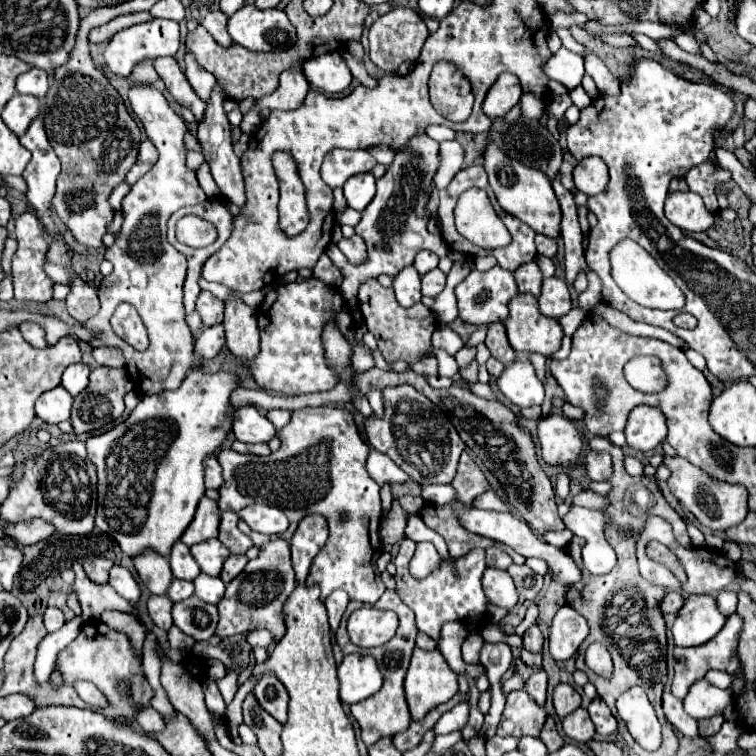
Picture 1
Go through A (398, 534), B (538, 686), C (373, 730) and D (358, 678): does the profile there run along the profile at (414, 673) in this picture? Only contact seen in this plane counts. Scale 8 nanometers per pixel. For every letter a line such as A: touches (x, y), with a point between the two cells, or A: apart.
A: apart
B: apart
C: touches (403, 685)
D: apart

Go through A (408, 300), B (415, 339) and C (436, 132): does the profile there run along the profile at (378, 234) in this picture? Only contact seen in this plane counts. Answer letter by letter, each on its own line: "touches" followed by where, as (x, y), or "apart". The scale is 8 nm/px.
A: touches (402, 269)
B: touches (366, 280)
C: touches (432, 138)

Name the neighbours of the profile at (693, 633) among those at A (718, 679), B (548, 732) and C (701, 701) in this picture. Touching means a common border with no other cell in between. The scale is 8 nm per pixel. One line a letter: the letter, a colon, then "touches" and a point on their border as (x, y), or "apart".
A: apart
B: apart
C: apart

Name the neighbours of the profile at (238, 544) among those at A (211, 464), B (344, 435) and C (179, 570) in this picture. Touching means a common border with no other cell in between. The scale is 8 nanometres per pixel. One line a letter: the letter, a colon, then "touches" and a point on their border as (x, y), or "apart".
A: apart
B: touches (230, 510)
C: apart

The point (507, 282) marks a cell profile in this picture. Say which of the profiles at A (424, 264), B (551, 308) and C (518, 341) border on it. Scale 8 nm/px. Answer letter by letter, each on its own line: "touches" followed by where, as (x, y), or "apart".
A: apart
B: apart
C: touches (507, 306)

